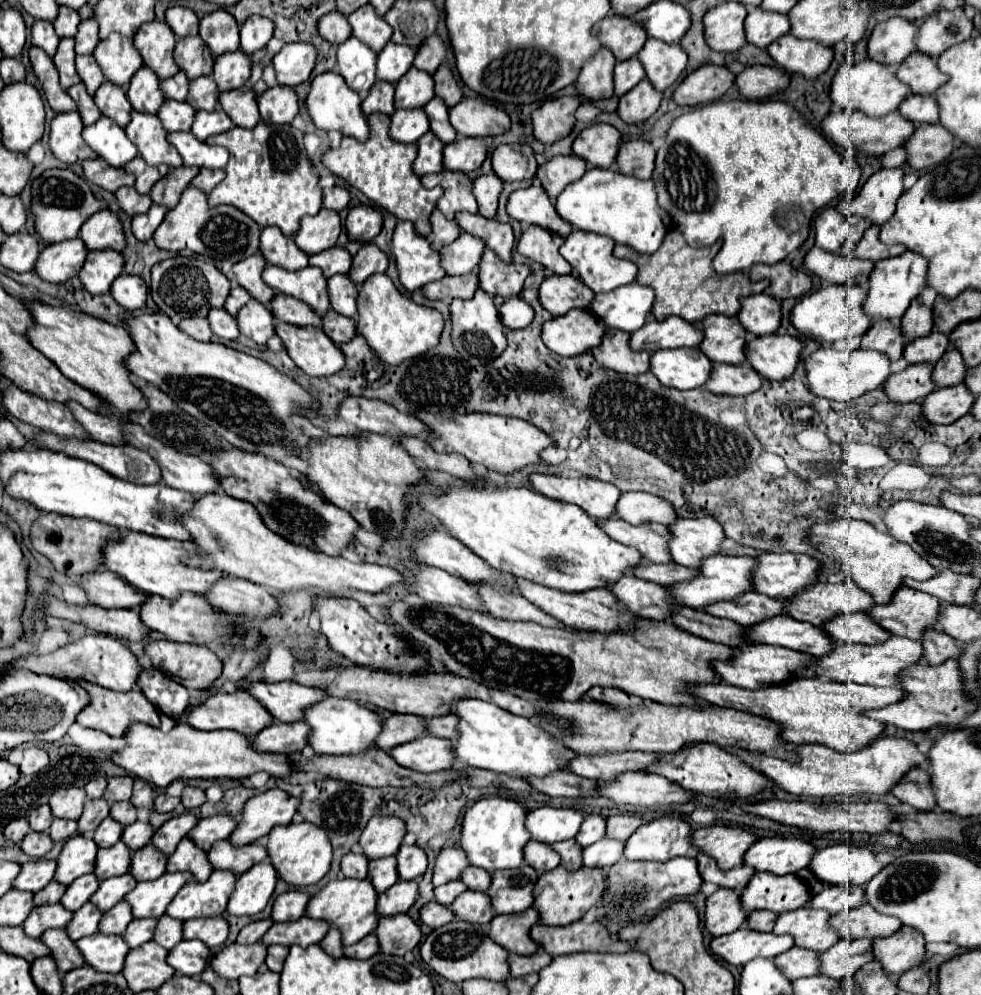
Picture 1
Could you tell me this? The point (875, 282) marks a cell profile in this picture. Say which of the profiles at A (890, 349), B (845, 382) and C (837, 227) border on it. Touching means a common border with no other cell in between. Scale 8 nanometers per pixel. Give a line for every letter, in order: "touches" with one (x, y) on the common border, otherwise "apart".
A: touches (886, 319)
B: apart
C: apart

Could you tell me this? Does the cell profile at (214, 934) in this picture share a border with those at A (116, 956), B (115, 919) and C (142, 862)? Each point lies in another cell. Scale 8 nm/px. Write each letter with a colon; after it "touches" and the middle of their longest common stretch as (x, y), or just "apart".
A: apart
B: apart
C: apart

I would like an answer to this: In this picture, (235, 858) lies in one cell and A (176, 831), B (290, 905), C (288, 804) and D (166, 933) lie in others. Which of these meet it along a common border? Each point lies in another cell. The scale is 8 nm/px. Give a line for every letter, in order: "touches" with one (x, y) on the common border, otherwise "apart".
A: apart
B: apart
C: touches (237, 845)
D: apart

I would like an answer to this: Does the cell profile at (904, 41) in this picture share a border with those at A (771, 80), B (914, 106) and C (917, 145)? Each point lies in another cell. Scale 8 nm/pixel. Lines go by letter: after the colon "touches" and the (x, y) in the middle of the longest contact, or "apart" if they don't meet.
A: apart
B: apart
C: apart

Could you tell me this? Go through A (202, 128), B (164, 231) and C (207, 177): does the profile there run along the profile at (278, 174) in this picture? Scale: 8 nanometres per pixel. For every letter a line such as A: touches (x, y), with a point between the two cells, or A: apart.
A: touches (219, 133)
B: touches (235, 208)
C: touches (218, 182)

